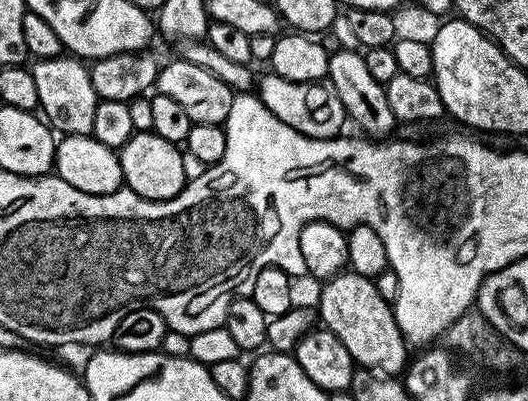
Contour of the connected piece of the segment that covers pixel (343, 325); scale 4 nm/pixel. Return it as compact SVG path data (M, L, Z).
M343 271L325 282L321 289L317 316L321 324L334 333L344 347L348 347L354 362L361 368L383 375L401 374L408 364L408 342L396 323L391 302L380 295L375 282L359 273Z

